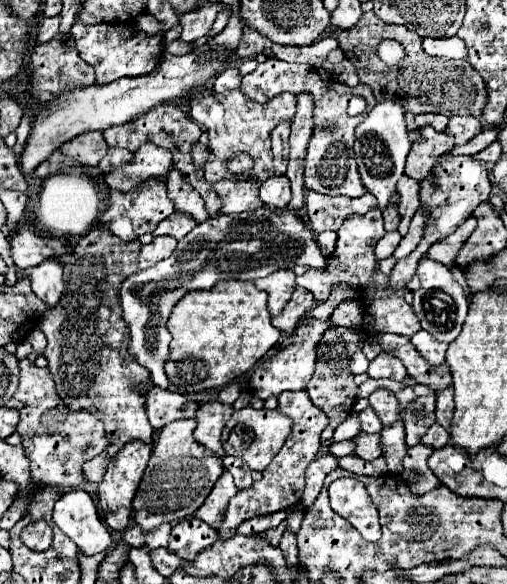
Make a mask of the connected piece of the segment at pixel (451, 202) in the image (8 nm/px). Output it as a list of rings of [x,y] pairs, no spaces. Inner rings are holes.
[[[461,155],[461,157],[453,157],[453,159],[445,161],[445,165],[441,165],[441,169],[437,169],[437,185],[433,185],[433,189],[429,189],[429,179],[423,179],[421,181],[421,205],[431,211],[431,219],[427,221],[423,243],[417,245],[417,249],[411,255],[397,261],[397,265],[393,267],[393,271],[389,275],[389,289],[391,291],[403,289],[405,283],[409,279],[413,279],[417,261],[427,253],[427,249],[437,239],[453,233],[453,229],[457,225],[461,225],[461,221],[465,221],[465,217],[469,217],[481,201],[489,199],[489,195],[491,195],[491,183],[487,177],[487,163],[477,161],[471,155]]]

